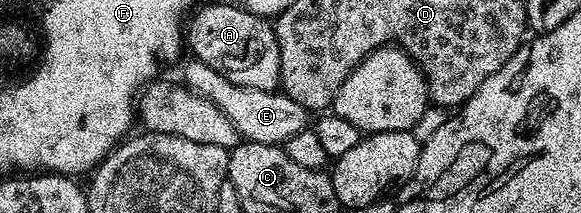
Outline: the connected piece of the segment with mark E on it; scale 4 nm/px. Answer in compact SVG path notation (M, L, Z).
M195 58L186 60L183 61L183 64L185 63L184 77L182 77L184 87L198 93L210 102L214 102L230 118L230 122L234 122L234 126L240 131L240 135L245 141L253 140L259 144L282 146L290 138L294 138L294 134L309 127L310 113L308 109L298 106L298 102L294 102L294 98L285 96L283 91L267 92L238 86L234 82L222 78L222 74L218 74L218 70L206 66L206 62Z

